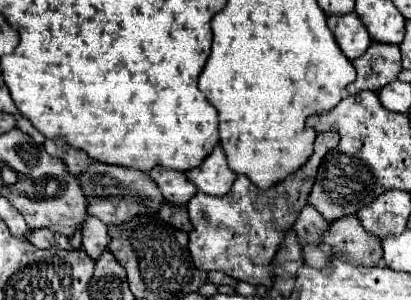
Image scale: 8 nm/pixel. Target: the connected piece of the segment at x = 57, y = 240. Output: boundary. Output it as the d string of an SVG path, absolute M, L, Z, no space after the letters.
M34 229L28 237L26 237L32 245L40 247L40 249L48 249L48 247L58 247L58 249L72 249L70 239L60 235L60 233L52 233L48 229Z

